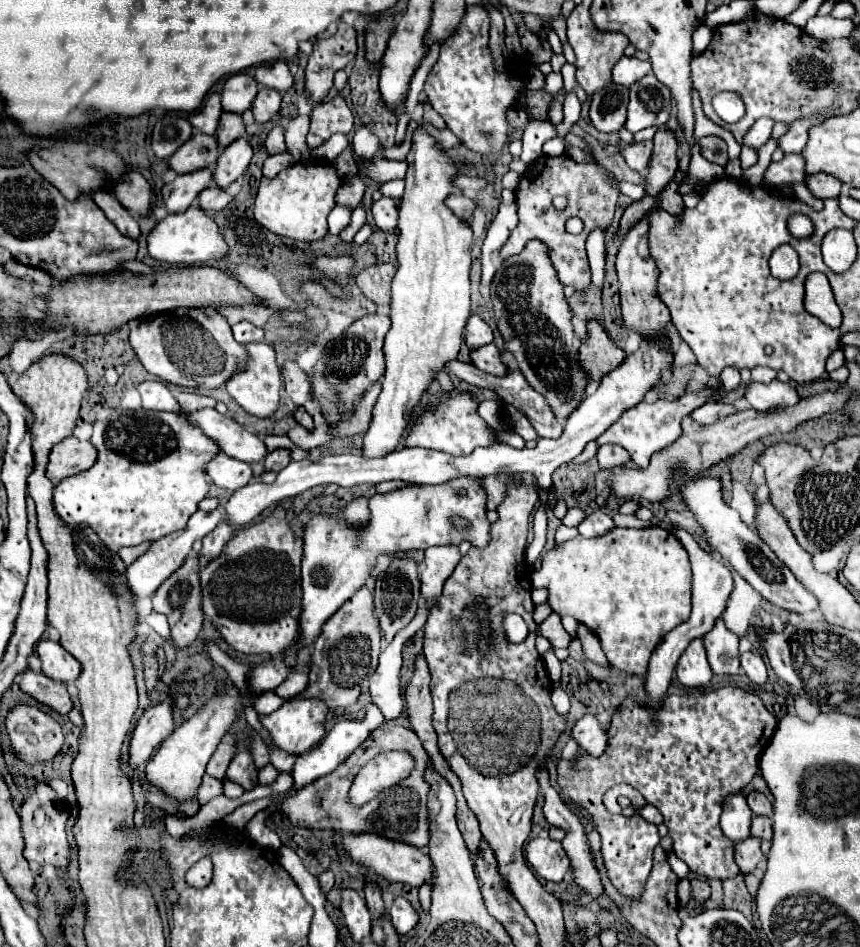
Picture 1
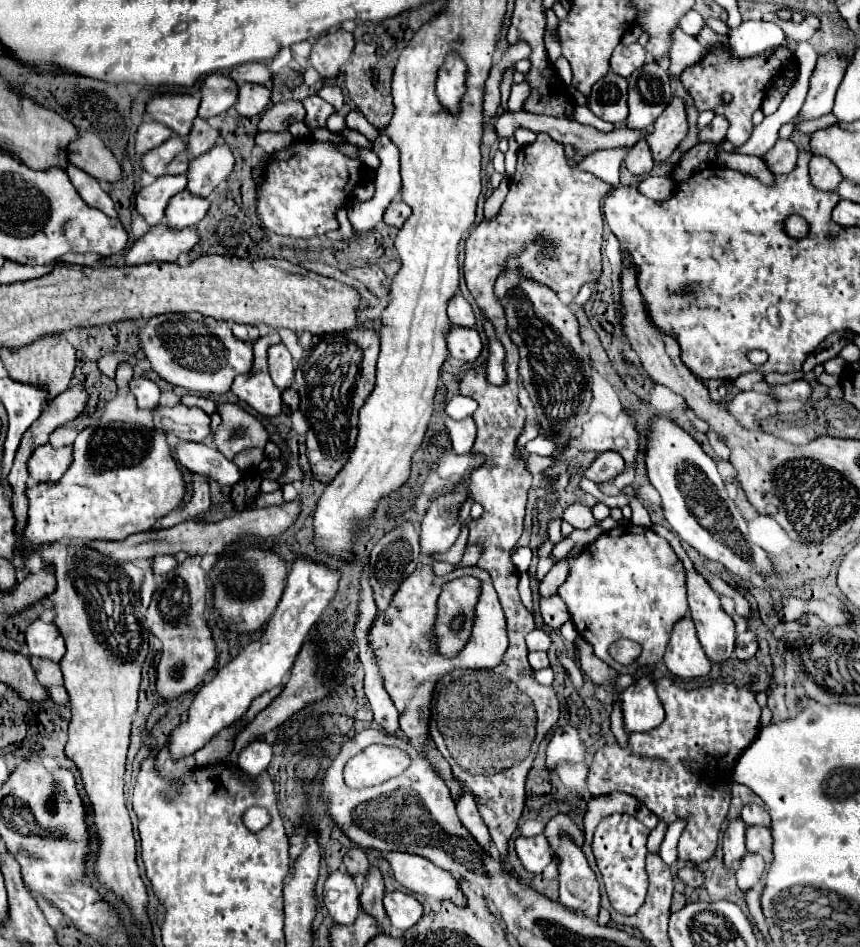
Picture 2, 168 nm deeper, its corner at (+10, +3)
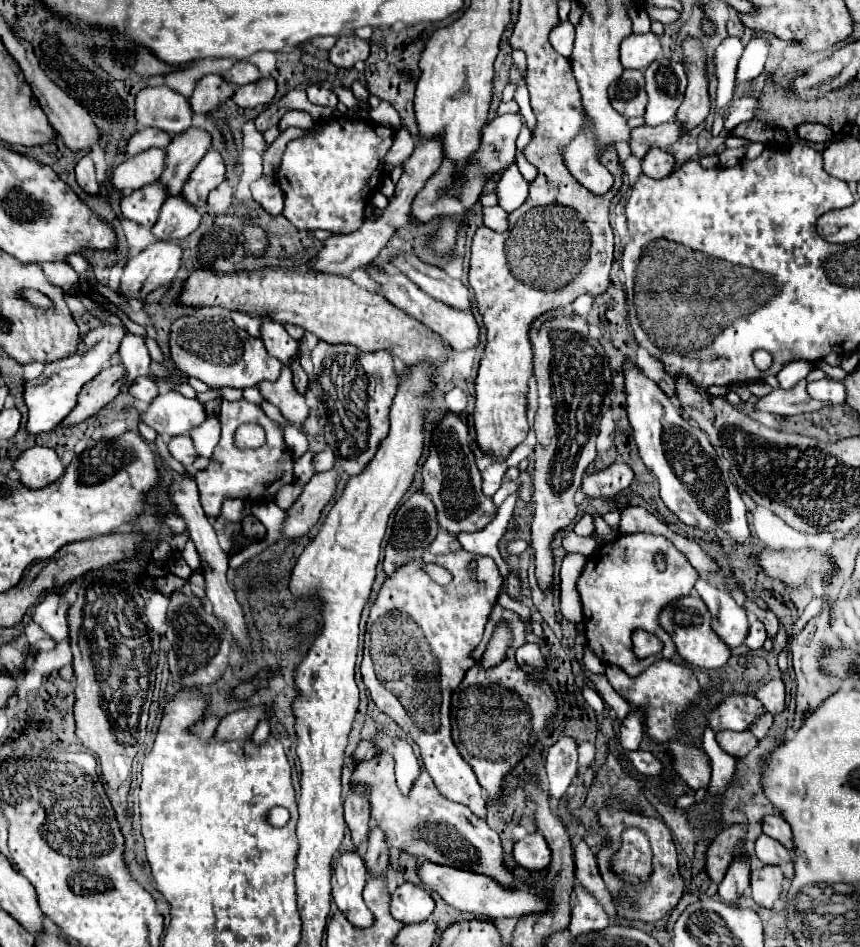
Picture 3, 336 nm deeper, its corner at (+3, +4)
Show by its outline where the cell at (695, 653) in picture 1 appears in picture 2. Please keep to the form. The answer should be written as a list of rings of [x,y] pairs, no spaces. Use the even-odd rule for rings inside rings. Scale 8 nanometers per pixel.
[[[689,615],[673,625],[665,651],[665,665],[677,677],[703,677],[711,671],[711,661],[697,639],[695,625]]]

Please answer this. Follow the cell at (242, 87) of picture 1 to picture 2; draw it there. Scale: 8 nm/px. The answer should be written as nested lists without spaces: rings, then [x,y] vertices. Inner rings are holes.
[[[211,73],[205,77],[201,87],[199,117],[207,119],[225,113],[237,99],[237,83],[221,73]]]

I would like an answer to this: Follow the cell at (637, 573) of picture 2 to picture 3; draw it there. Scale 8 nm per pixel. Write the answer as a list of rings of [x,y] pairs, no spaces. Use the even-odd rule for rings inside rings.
[[[646,532],[624,534],[622,538],[618,536],[616,540],[602,544],[594,550],[594,554],[588,556],[586,566],[578,578],[578,594],[584,610],[588,646],[602,662],[620,666],[622,670],[626,670],[628,676],[638,676],[650,664],[672,658],[676,646],[670,634],[666,634],[666,630],[658,626],[658,614],[662,612],[662,606],[666,606],[666,602],[690,594],[696,578],[698,572],[690,566],[686,556],[678,552],[674,544],[668,542],[664,536]],[[656,554],[664,556],[666,570],[662,572],[656,568]],[[638,628],[652,632],[662,640],[664,648],[660,654],[644,659],[638,659],[632,654],[630,636]]]

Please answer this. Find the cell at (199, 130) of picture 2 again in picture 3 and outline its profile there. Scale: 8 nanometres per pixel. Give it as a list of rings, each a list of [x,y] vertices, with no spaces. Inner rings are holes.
[[[190,126],[184,134],[176,136],[170,146],[166,148],[166,170],[160,178],[168,186],[168,194],[174,196],[182,190],[186,184],[190,172],[196,168],[196,164],[202,160],[202,156],[212,146],[212,136],[198,126]]]

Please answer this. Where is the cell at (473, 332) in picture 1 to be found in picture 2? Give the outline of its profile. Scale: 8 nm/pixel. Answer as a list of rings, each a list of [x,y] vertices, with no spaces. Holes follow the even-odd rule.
[[[457,293],[449,299],[447,303],[447,315],[451,319],[451,323],[459,323],[461,327],[475,327],[475,315],[471,305],[467,303],[467,299]]]

